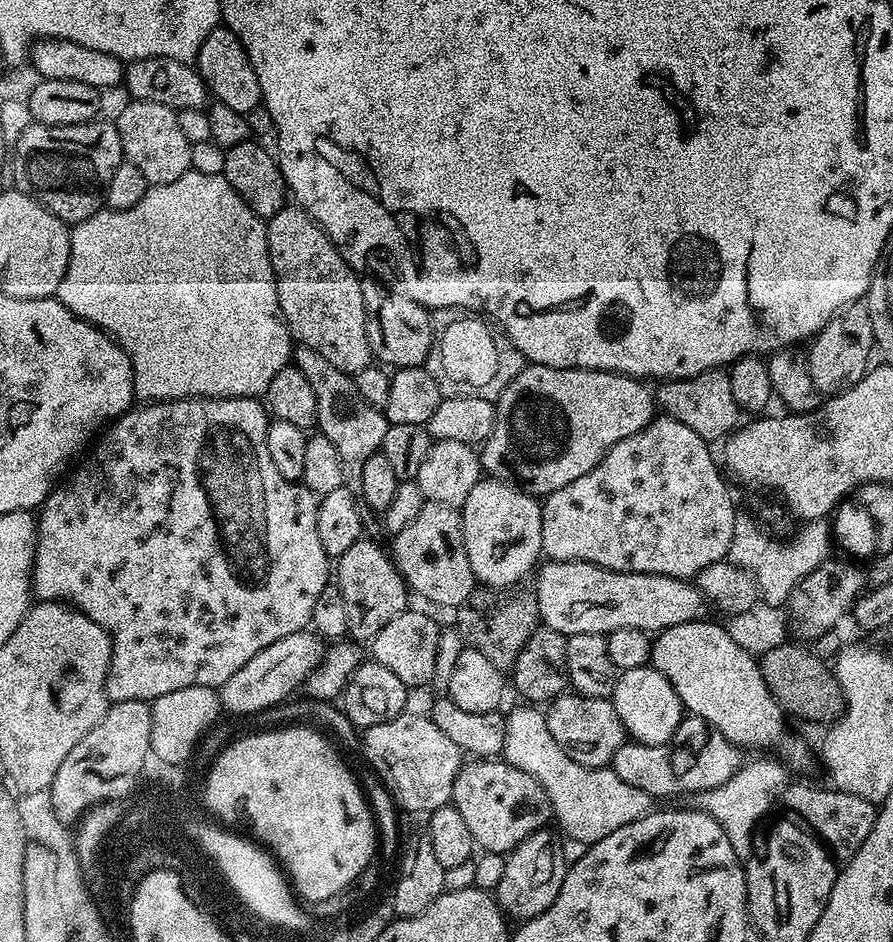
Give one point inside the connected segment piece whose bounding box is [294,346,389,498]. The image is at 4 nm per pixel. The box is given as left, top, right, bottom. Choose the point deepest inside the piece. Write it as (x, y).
(356, 428)

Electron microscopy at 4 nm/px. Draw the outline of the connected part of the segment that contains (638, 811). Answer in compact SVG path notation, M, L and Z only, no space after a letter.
M520 706L506 716L506 742L502 753L503 759L510 766L518 770L526 770L530 778L534 778L542 786L546 798L552 807L552 815L555 823L560 823L559 831L569 836L572 840L577 840L581 846L587 846L606 838L606 834L614 834L622 826L626 826L635 820L641 820L650 811L650 797L634 784L627 784L619 771L611 767L606 768L584 768L578 762L574 762L568 757L568 749L562 747L548 729L548 722L545 713L536 706Z

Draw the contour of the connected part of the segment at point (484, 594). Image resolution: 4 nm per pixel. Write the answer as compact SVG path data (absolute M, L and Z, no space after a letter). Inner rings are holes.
M527 583L511 584L509 588L489 588L477 586L455 609L454 627L460 633L465 645L478 654L483 654L498 671L507 673L516 664L522 646L526 646L526 638L534 634L534 630L541 623L538 610L538 598L535 587Z

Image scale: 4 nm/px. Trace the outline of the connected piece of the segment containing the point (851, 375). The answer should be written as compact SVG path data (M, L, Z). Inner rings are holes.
M853 302L847 304L845 308L840 308L828 319L826 326L822 326L807 345L808 369L810 370L810 378L814 380L814 386L825 397L836 396L840 392L850 390L850 386L857 384L864 377L864 373L868 371L870 367L868 355L871 352L874 352L874 341L867 303Z

